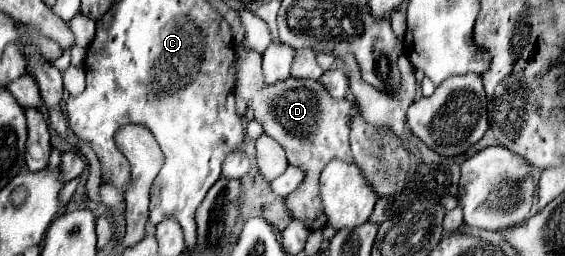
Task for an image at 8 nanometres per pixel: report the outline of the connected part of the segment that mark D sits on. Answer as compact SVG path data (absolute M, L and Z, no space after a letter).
M236 46L236 82L234 94L242 96L248 102L248 112L262 122L264 132L278 140L286 148L288 162L298 166L304 172L302 184L286 198L286 206L294 218L300 218L310 230L320 230L326 226L326 216L318 198L318 178L324 166L332 158L352 162L350 156L350 120L358 114L354 102L342 98L336 100L318 80L300 80L286 78L278 84L264 84L262 76L262 56L258 52L246 52L242 46Z

